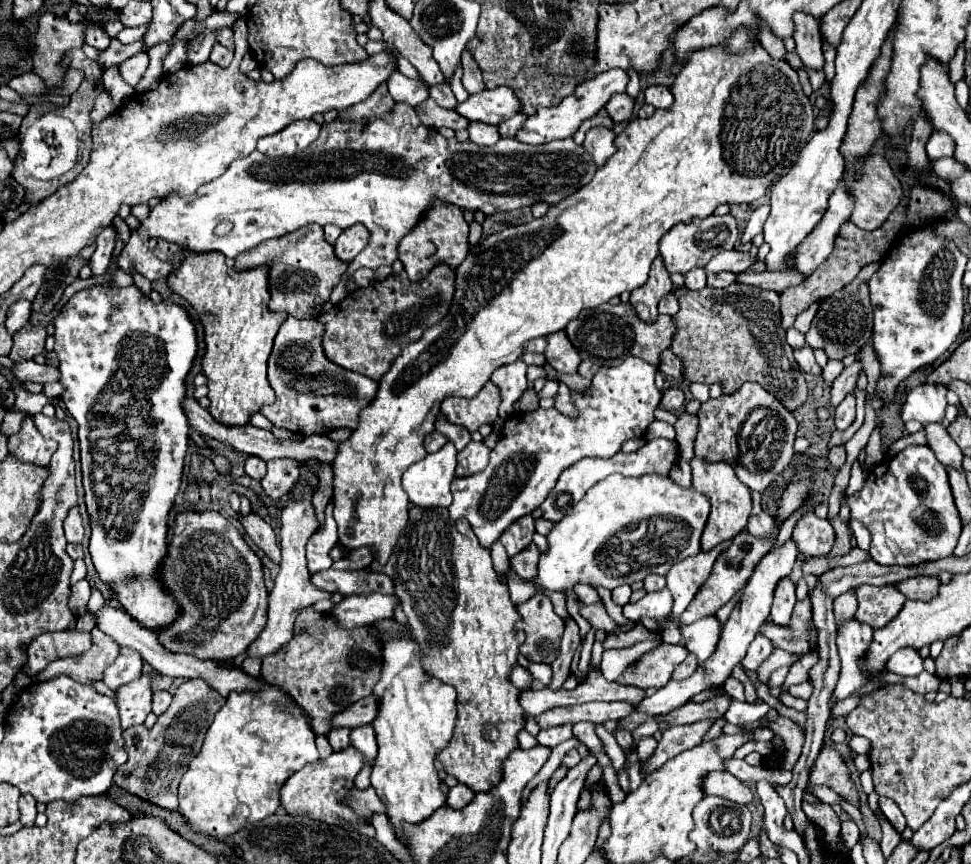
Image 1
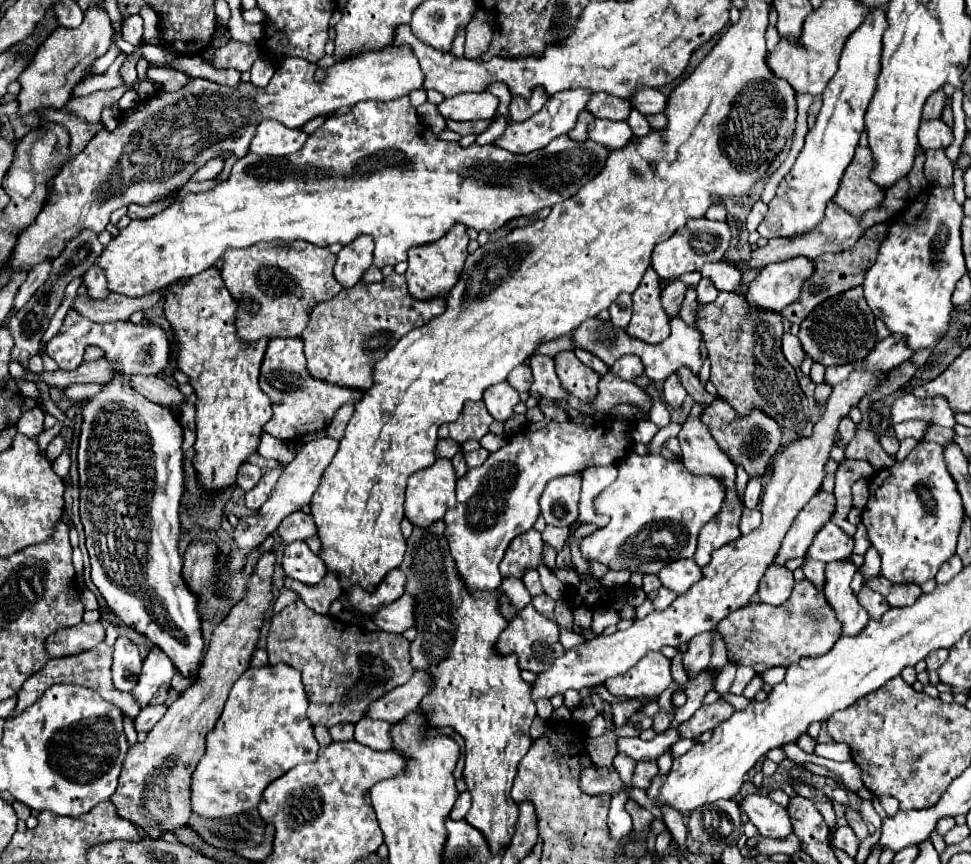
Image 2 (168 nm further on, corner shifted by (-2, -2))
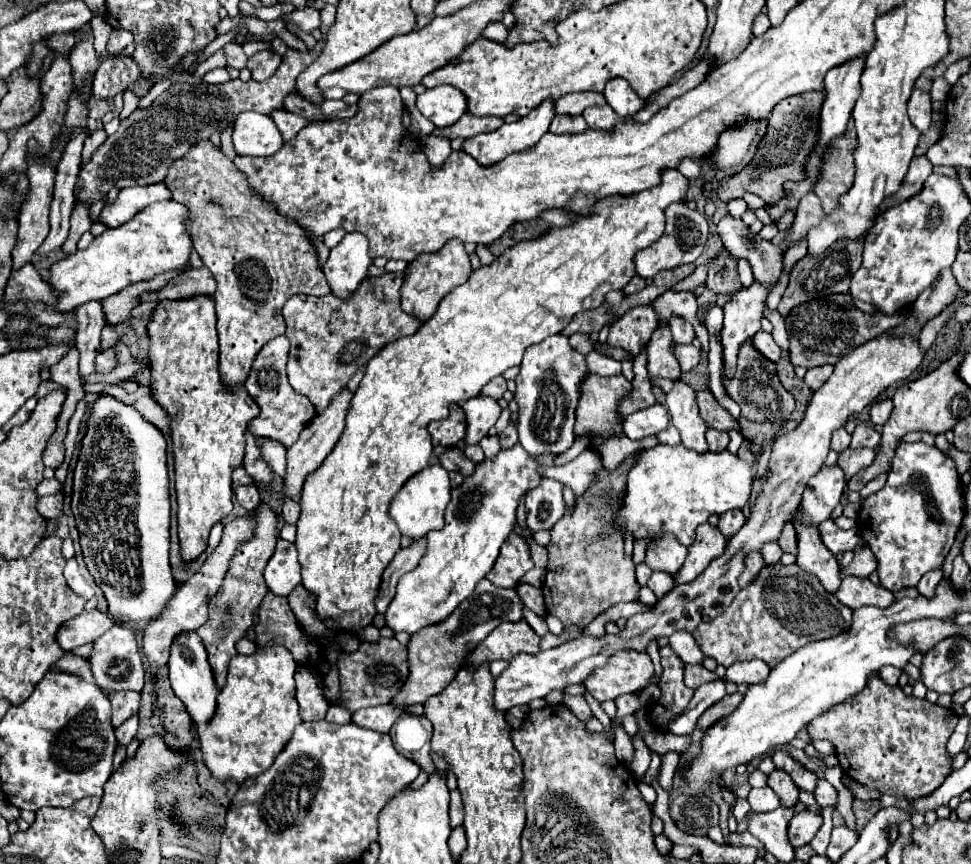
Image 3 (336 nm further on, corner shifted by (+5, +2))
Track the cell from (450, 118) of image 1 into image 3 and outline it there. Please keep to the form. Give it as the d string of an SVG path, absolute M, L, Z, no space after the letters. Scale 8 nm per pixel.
M464 115L460 117L460 121L456 121L450 127L442 127L442 129L434 129L432 135L438 137L446 137L446 139L468 139L480 133L488 133L488 131L496 131L500 125L504 125L502 117L474 117L474 115Z

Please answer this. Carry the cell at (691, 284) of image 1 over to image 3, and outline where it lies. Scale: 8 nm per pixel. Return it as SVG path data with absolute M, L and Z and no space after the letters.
M674 317L674 319L668 321L668 325L670 325L672 337L674 337L674 341L676 341L678 345L692 343L692 339L694 339L694 329L692 329L692 325L690 325L688 321Z

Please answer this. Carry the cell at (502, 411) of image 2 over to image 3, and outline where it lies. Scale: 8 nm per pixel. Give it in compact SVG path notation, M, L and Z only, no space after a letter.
M472 397L468 401L462 401L460 407L466 415L466 445L476 445L482 437L486 437L488 429L496 423L500 415L500 405L496 399L490 397Z

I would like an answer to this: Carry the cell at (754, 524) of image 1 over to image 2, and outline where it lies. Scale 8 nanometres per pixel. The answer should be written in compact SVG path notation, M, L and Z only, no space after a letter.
M745 509L745 511L743 511L743 517L741 517L741 523L739 523L741 533L747 535L747 533L751 533L753 529L757 529L759 525L761 525L761 513L759 513L759 509L753 509L753 511Z

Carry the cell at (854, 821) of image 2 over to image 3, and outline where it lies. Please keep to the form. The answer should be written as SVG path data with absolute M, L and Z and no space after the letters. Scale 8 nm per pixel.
M818 779L816 789L814 789L814 799L820 807L836 805L836 789L826 779Z

